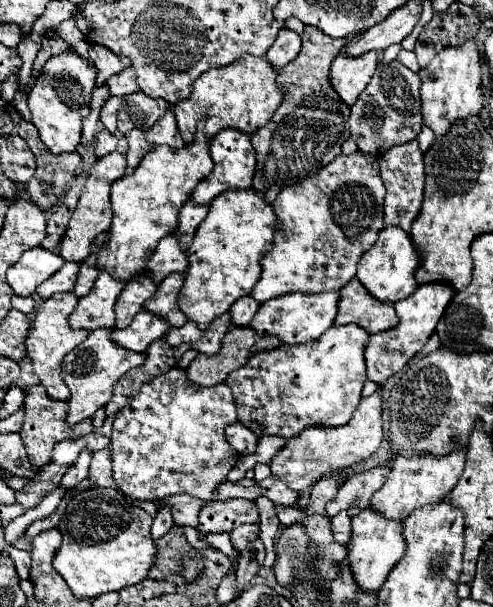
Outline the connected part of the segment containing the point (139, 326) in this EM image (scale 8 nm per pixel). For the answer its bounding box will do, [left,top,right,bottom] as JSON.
[113,309,171,353]

